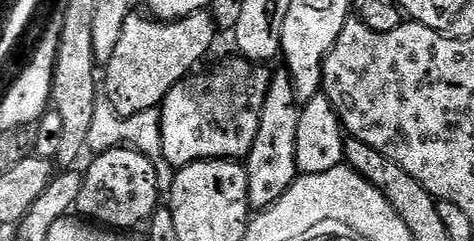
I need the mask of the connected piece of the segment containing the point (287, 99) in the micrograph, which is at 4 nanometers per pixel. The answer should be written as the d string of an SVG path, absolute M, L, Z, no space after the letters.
M276 69L271 76L269 92L261 108L261 124L257 128L257 140L248 152L245 165L247 168L247 205L252 211L268 210L274 202L281 200L285 192L295 182L297 171L295 156L297 148L297 120L300 103L295 100L295 89L290 74L286 69Z

